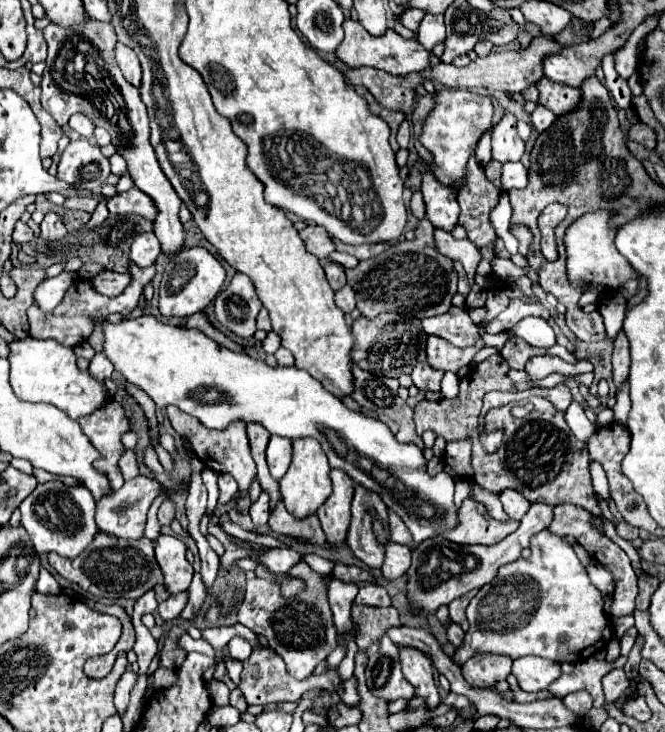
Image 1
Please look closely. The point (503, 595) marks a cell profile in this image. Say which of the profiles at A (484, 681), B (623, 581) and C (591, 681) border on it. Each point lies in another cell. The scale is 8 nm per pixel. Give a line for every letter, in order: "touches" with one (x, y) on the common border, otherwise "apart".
A: touches (487, 652)
B: touches (554, 533)
C: touches (584, 659)

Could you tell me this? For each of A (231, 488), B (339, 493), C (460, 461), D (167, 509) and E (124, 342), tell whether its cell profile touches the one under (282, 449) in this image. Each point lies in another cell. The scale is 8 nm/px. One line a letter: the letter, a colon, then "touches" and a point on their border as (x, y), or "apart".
A: apart
B: apart
C: apart
D: apart
E: touches (281, 435)

